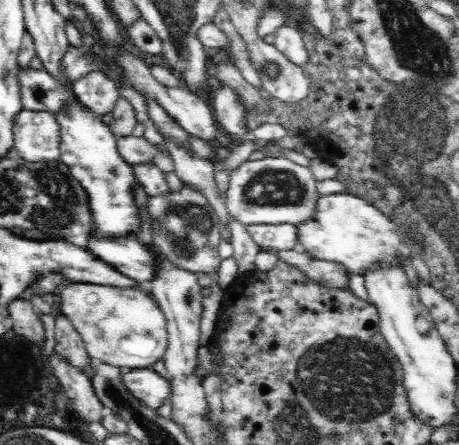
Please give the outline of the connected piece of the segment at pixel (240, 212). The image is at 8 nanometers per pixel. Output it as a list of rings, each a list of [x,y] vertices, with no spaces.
[[[265,157],[246,160],[228,172],[229,188],[224,203],[230,216],[243,224],[299,224],[315,212],[317,179],[309,167],[301,166],[287,158]]]

